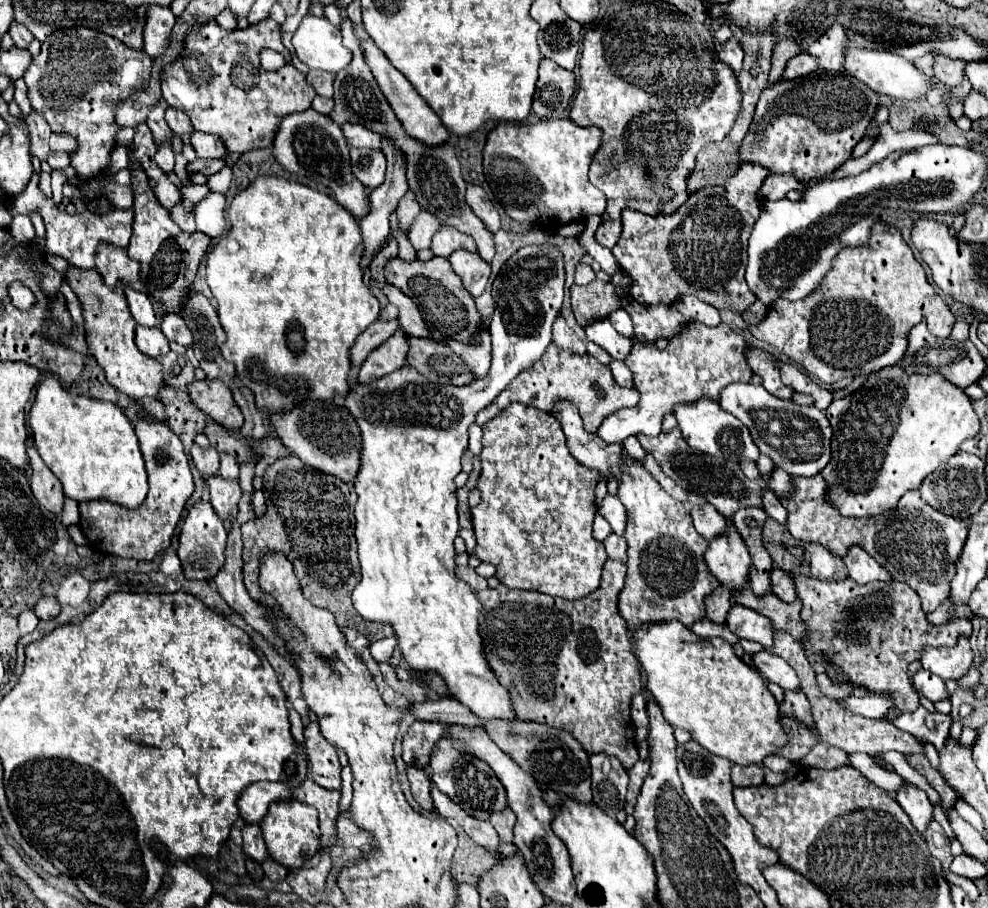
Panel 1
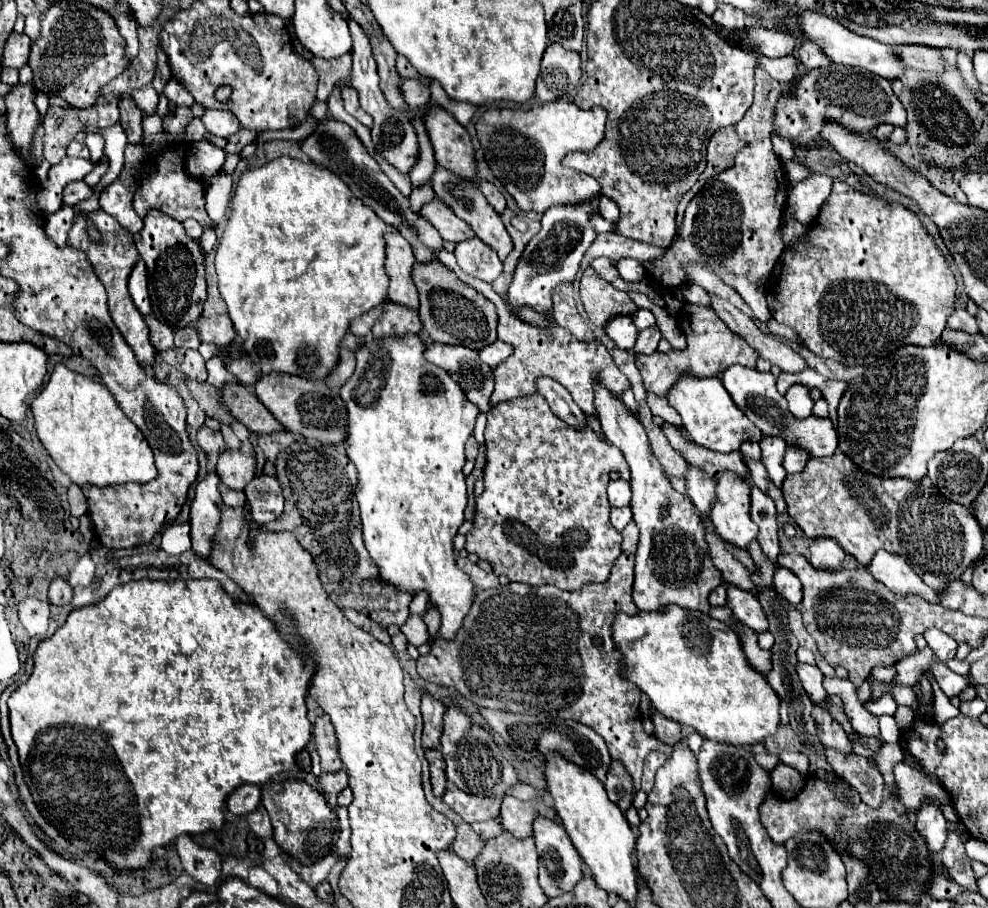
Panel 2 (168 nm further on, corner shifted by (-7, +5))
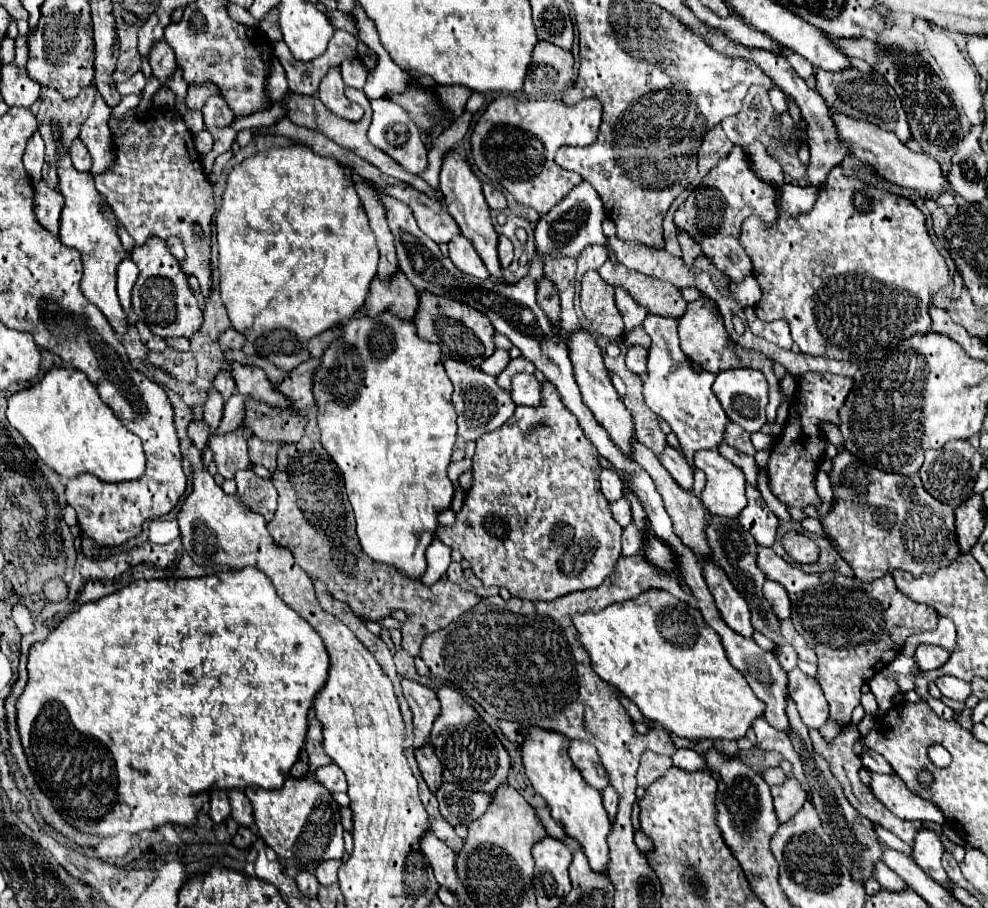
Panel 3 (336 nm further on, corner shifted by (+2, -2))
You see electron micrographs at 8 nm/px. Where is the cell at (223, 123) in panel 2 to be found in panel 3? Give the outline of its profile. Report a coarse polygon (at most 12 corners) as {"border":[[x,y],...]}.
{"border":[[220,94],[202,108],[206,128],[224,128],[236,118]]}

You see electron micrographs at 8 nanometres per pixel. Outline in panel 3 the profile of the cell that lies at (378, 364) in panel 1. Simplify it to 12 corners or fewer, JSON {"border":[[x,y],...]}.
{"border":[[400,270],[392,282],[372,280],[364,310],[390,310],[412,320],[420,292]]}

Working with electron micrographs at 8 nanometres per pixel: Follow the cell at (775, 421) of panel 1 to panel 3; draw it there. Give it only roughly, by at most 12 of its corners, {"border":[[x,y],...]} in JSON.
{"border":[[724,370],[714,382],[724,412],[748,432],[766,424],[760,370]]}

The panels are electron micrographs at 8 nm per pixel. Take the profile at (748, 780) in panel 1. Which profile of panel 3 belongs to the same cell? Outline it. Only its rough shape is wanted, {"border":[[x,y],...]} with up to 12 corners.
{"border":[[768,768],[762,772],[770,786],[782,784],[788,776],[782,768]]}

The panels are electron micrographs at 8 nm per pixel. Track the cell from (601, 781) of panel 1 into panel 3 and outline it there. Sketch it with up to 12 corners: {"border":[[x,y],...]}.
{"border":[[612,786],[602,792],[610,818],[618,810],[618,794]]}

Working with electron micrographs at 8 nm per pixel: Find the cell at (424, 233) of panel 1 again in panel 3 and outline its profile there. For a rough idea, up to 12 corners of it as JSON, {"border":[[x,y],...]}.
{"border":[[302,144],[228,172],[220,292],[290,372],[364,306],[376,238]]}

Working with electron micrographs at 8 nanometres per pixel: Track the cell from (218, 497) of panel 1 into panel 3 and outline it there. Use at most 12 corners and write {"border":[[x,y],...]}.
{"border":[[242,428],[214,434],[210,448],[218,472],[228,480],[250,468]]}

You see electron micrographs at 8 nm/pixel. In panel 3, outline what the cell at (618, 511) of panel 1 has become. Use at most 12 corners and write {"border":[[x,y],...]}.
{"border":[[602,468],[600,486],[608,502],[624,496],[622,480]]}

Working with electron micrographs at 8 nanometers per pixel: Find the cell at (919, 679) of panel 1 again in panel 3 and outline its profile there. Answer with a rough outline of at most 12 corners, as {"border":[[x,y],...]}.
{"border":[[952,676],[936,678],[942,696],[964,702],[972,686]]}

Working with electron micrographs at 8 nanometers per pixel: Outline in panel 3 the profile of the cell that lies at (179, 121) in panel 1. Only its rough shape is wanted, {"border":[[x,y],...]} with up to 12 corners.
{"border":[[164,38],[150,50],[154,76],[166,84],[176,68],[172,48]]}

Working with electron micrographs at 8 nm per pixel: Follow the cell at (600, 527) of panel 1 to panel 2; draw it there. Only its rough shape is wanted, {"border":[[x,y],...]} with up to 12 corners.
{"border":[[611,509],[611,523],[621,531],[631,521],[631,509]]}

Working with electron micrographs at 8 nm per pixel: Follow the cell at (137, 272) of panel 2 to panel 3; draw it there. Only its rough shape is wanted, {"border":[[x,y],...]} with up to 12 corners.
{"border":[[132,258],[120,262],[118,296],[124,312],[132,310],[130,294],[138,278]]}

